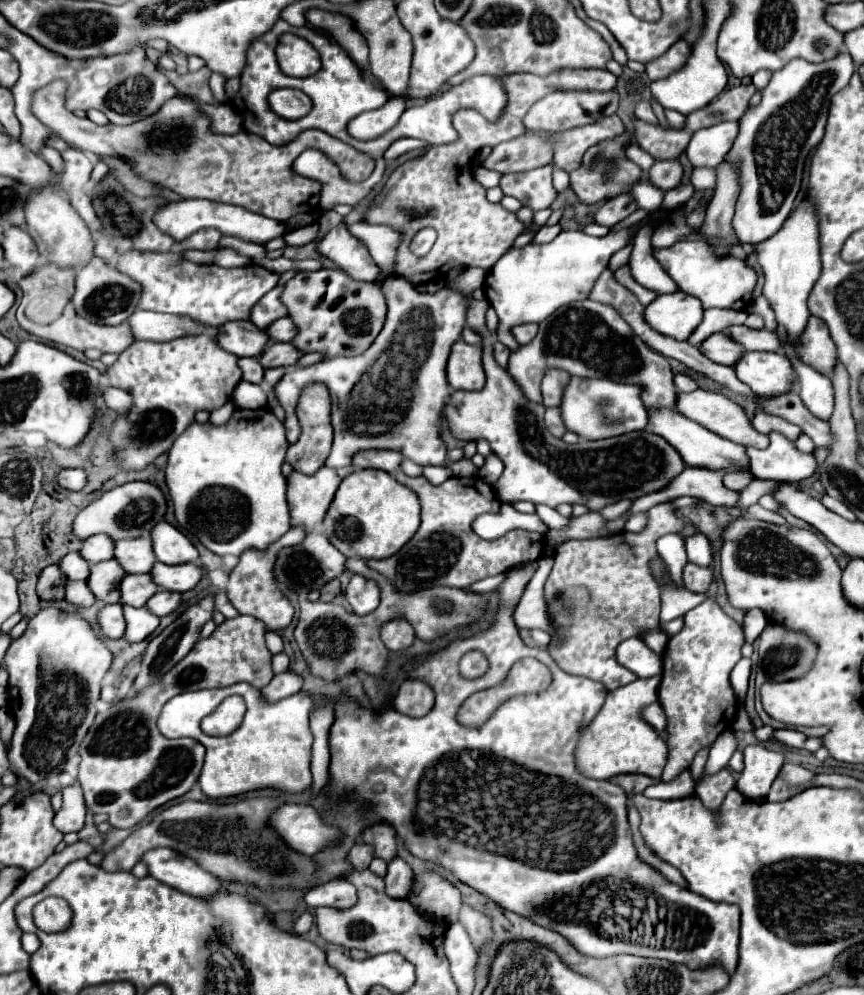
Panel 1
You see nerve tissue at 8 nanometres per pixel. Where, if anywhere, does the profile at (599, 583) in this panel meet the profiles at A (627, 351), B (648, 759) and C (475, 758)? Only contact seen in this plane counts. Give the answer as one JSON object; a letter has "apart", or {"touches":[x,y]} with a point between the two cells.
{"A":"apart","B":{"touches":[623,685]},"C":{"touches":[575,674]}}

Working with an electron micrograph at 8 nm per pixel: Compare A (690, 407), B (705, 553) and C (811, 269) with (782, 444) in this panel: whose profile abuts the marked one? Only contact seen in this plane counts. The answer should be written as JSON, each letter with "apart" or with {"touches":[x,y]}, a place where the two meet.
{"A":{"touches":[758,447]},"B":"apart","C":"apart"}

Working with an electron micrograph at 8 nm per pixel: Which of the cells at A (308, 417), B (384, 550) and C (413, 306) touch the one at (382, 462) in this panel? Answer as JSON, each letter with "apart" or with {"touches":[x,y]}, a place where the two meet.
{"A":"apart","B":{"touches":[375,468]},"C":{"touches":[377,449]}}

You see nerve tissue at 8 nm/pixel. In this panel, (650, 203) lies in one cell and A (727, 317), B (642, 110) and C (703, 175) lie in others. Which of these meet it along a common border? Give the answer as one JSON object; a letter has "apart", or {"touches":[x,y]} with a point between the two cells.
{"A":"apart","B":"apart","C":"apart"}

